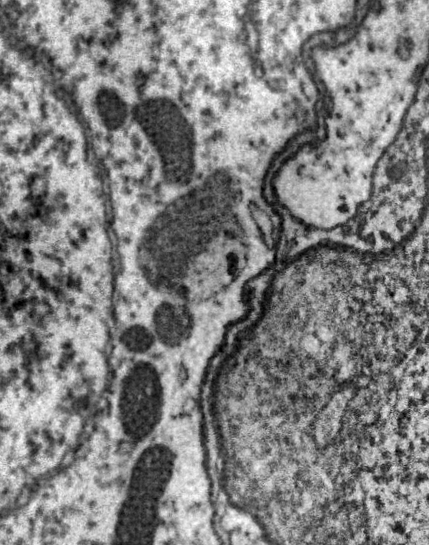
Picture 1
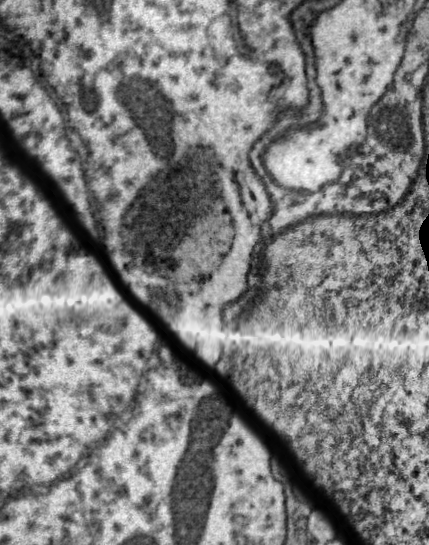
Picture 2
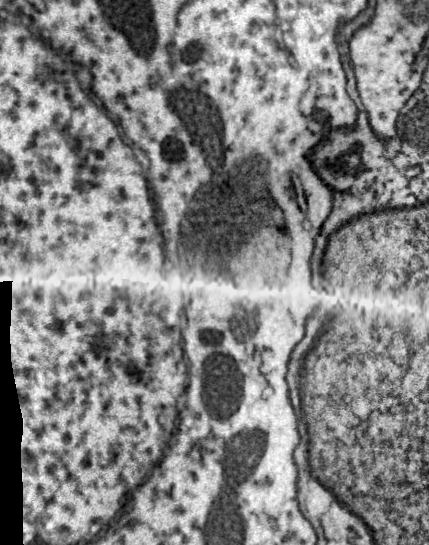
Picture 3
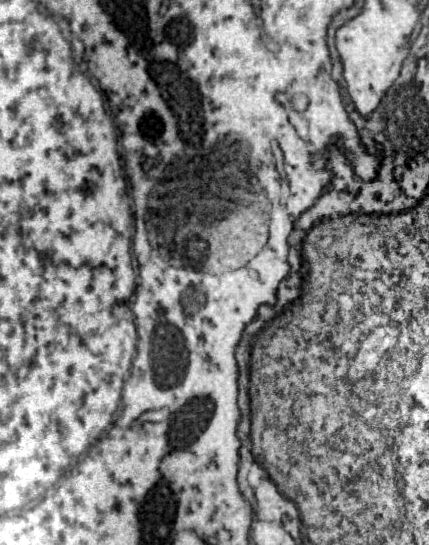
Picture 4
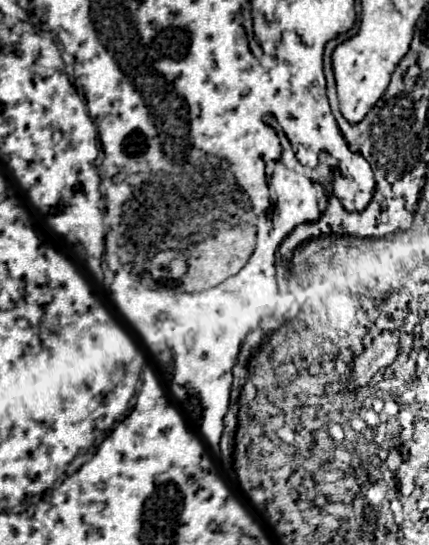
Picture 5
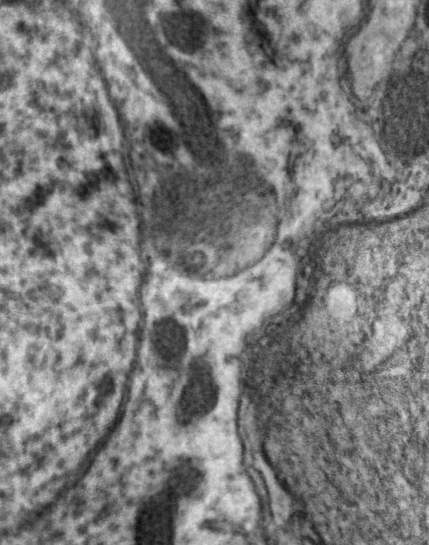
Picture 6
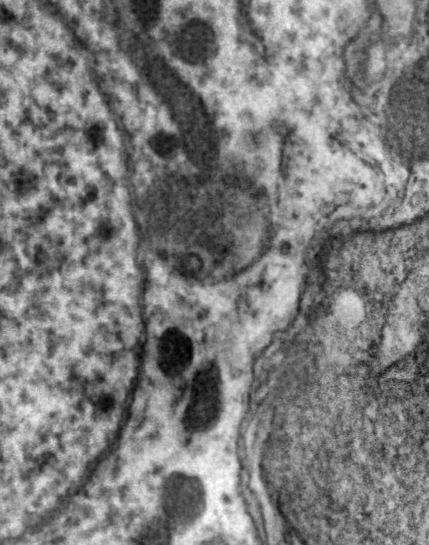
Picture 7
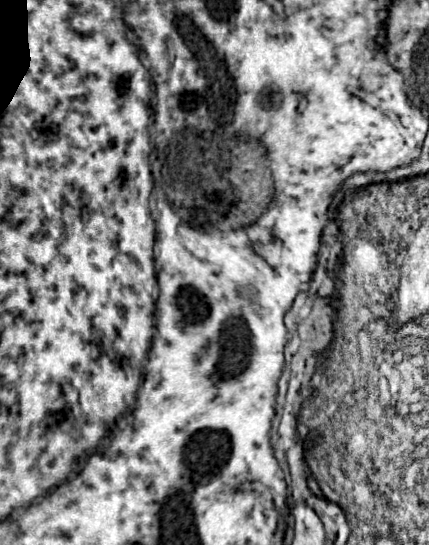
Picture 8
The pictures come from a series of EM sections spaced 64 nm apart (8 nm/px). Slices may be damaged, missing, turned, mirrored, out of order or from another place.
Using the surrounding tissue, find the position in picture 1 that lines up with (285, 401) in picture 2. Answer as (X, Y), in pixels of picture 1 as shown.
(274, 426)

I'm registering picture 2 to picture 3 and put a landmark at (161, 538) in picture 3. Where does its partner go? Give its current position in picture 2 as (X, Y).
(125, 497)

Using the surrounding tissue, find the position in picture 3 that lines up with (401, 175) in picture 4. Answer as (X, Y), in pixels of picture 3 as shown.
(422, 171)

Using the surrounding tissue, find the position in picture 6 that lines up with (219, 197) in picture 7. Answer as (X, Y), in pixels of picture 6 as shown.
(229, 197)

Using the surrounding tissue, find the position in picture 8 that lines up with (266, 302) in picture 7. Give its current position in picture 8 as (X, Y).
(283, 257)

